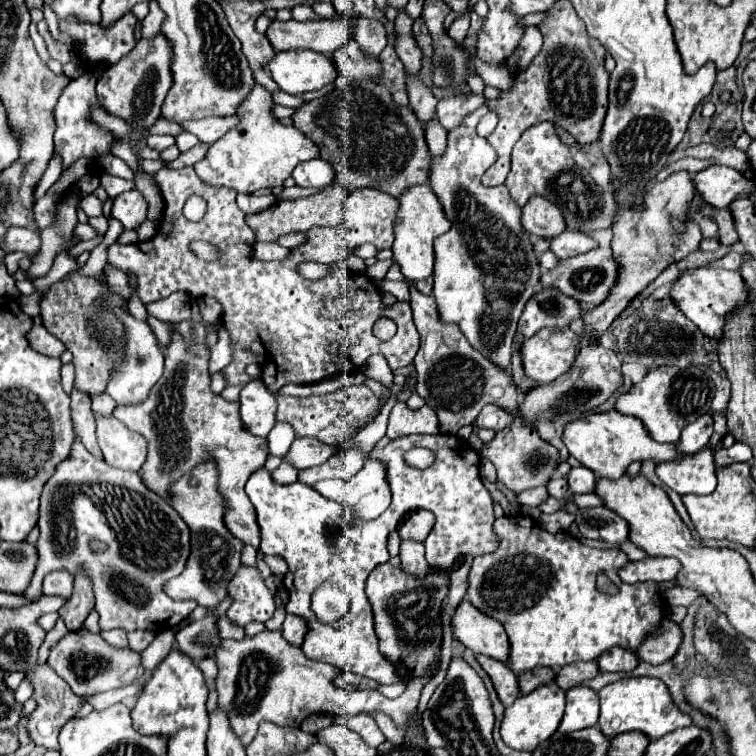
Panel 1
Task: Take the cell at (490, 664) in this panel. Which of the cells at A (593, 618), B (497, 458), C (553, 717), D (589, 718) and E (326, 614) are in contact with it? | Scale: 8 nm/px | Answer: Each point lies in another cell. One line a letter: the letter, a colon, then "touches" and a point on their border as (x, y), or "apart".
A: touches (511, 668)
B: apart
C: touches (513, 702)
D: apart
E: apart

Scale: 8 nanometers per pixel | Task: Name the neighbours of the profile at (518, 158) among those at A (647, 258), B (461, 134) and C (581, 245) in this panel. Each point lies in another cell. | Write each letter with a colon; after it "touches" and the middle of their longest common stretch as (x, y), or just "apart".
A: touches (616, 217)
B: touches (511, 197)
C: touches (585, 232)

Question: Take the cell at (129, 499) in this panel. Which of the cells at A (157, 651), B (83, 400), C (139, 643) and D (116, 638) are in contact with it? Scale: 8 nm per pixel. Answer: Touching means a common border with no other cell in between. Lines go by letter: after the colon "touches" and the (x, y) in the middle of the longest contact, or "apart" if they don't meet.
A: touches (165, 630)
B: touches (87, 450)
C: touches (142, 628)
D: touches (114, 628)

